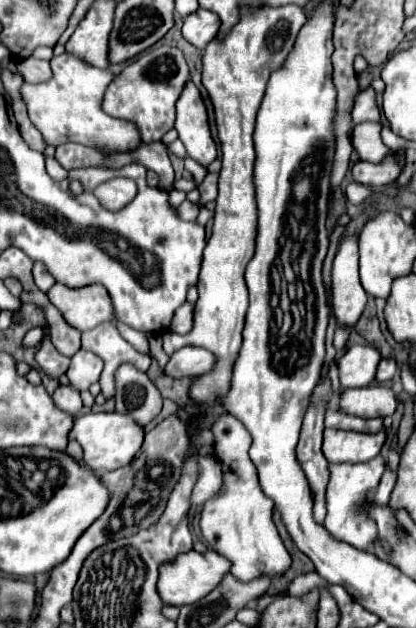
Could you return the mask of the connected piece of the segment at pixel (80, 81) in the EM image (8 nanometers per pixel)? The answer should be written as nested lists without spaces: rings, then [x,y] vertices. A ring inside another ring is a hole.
[[[62,54],[52,58],[52,78],[42,84],[28,84],[24,82],[20,88],[22,100],[26,104],[28,116],[32,124],[40,130],[46,144],[62,144],[66,140],[74,140],[80,144],[108,144],[114,150],[126,150],[132,144],[140,142],[138,130],[132,124],[126,124],[124,120],[114,120],[112,116],[106,116],[100,108],[102,94],[114,74],[110,70],[98,70],[84,61]],[[94,98],[94,102],[90,102]]]

